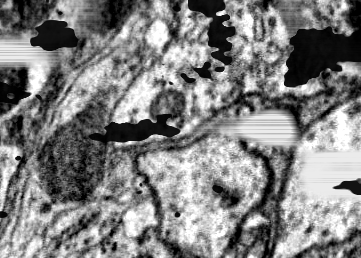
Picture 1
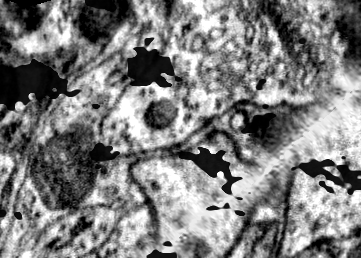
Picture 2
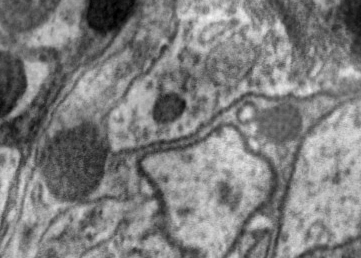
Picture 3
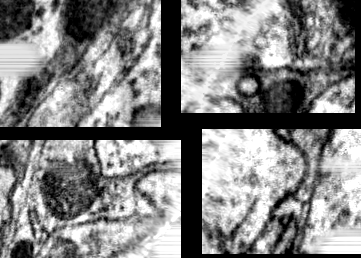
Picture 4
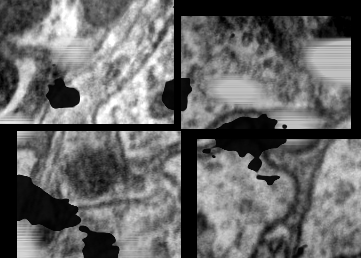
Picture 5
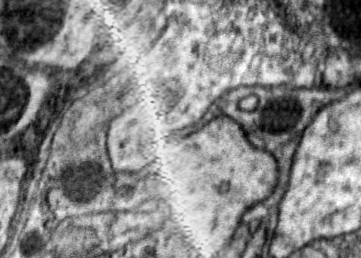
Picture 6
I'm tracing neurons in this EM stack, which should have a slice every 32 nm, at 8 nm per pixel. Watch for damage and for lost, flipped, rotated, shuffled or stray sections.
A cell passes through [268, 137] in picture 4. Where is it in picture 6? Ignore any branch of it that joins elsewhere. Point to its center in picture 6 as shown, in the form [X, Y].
[211, 178]

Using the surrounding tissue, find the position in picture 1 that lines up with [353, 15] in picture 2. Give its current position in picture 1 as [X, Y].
[360, 7]

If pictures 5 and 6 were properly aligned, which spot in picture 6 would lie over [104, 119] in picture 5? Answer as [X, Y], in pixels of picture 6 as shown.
[117, 135]

